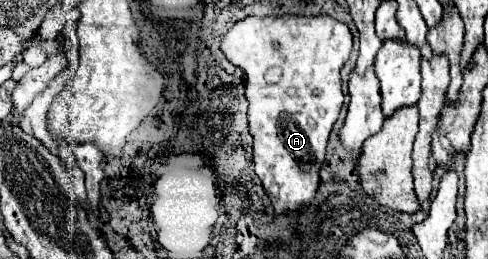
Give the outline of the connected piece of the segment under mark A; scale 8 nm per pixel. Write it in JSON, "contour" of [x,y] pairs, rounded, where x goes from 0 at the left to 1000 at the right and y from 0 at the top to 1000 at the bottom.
{"contour":[[[502,62],[482,85],[453,162],[461,224],[498,270],[502,378],[510,394],[506,456],[518,525],[518,633],[568,826],[617,803],[645,764],[654,718],[654,649],[666,618],[674,517],[703,409],[699,263],[715,232],[723,139],[711,93],[678,62]]]}

